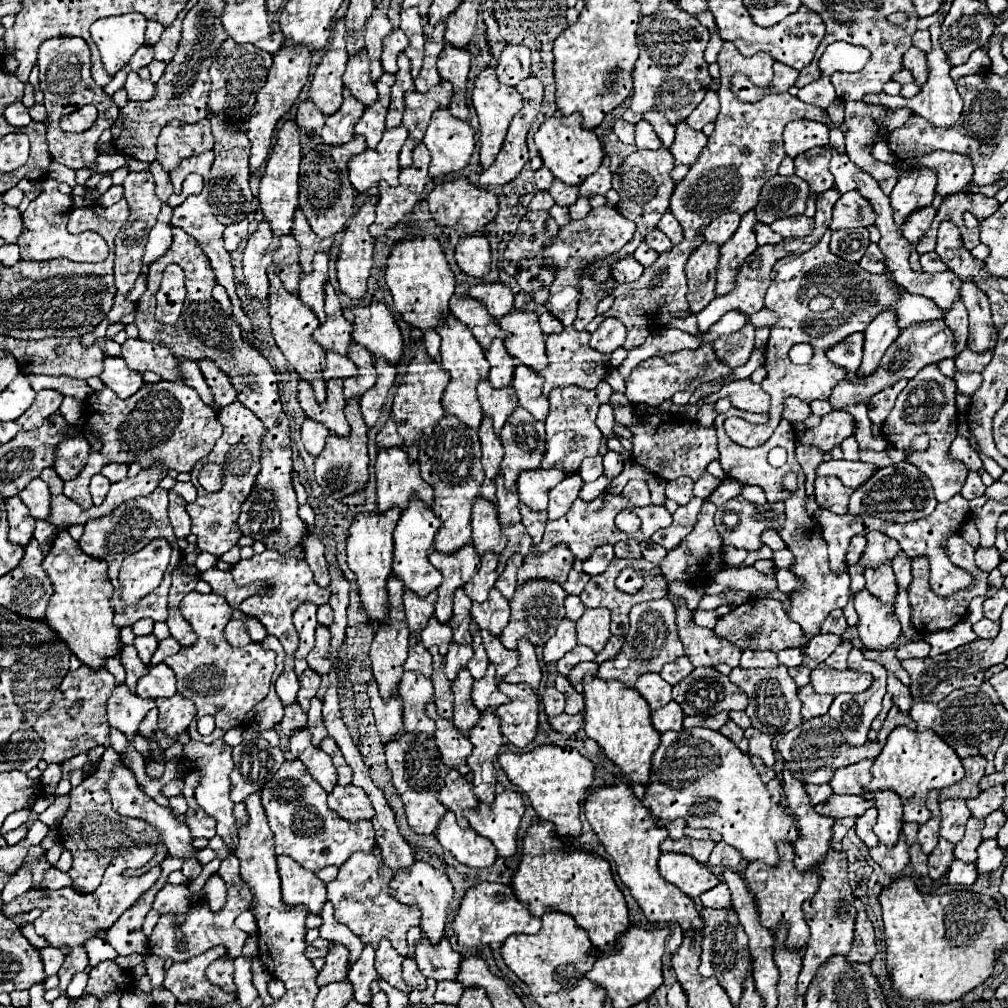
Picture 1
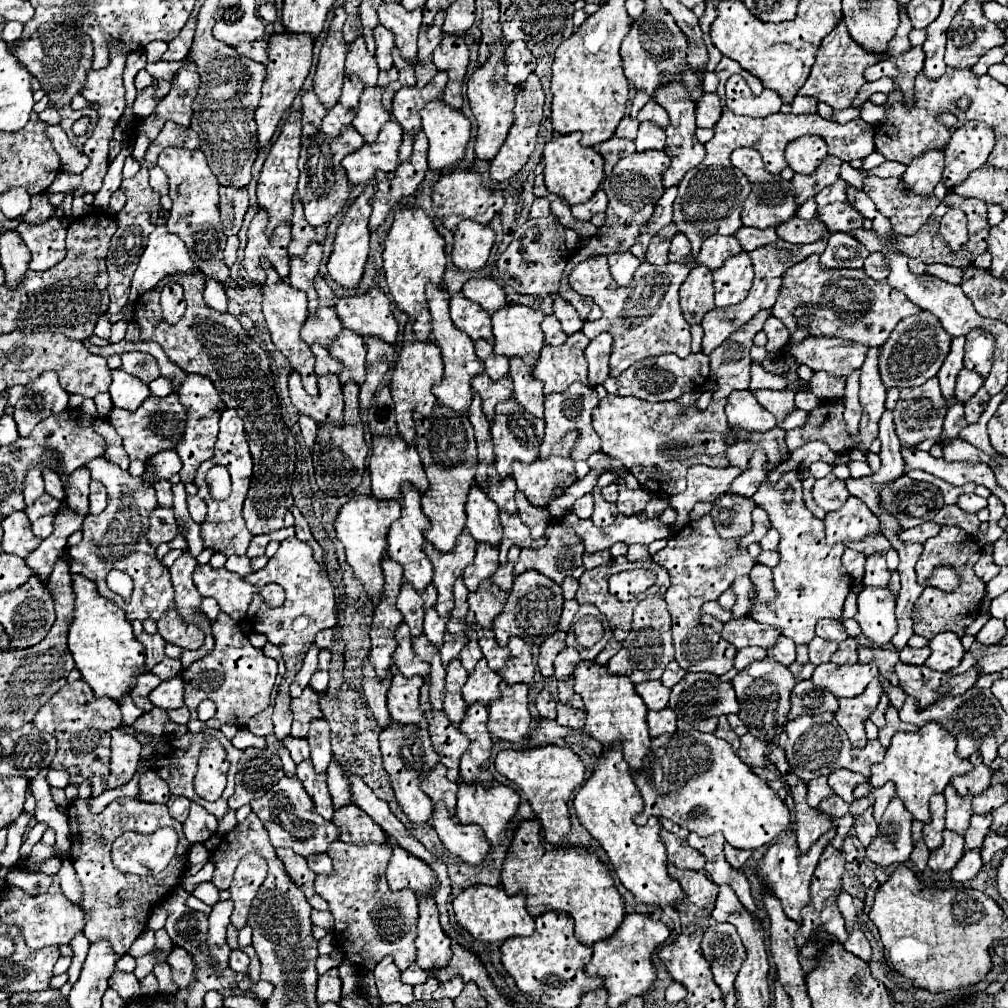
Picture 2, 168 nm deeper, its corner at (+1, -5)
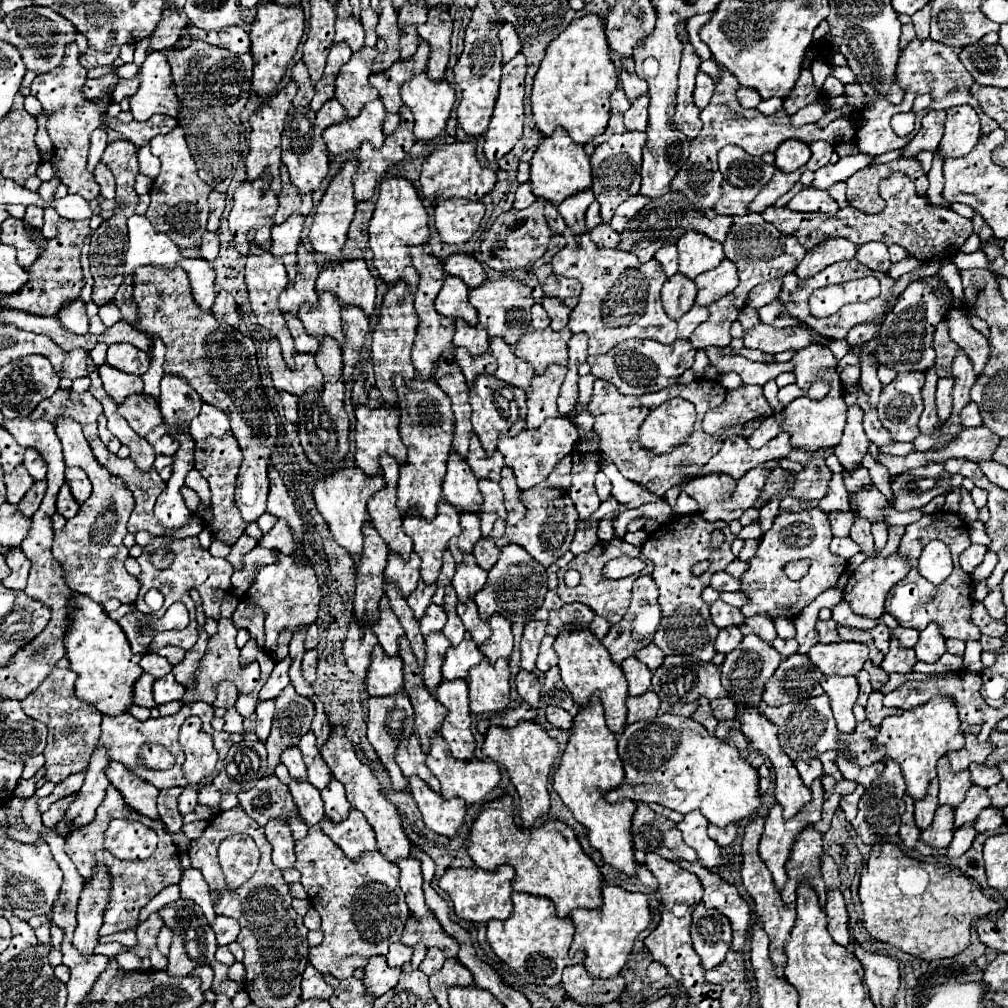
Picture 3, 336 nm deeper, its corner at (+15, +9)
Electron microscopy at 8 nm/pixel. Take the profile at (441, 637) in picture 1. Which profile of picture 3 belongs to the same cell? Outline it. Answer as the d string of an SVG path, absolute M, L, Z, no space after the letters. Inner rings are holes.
M420 582L418 588L406 598L406 600L408 600L408 606L412 608L416 620L420 620L420 618L424 616L428 604L432 602L432 594L434 594L434 592L436 592L436 586L428 586L428 584Z

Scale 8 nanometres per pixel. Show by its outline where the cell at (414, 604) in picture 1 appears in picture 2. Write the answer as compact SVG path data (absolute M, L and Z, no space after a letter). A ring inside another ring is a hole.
M404 582L400 596L398 596L398 610L404 616L404 622L410 626L412 636L420 636L422 634L422 620L424 620L424 612L426 608L432 608L436 604L436 588L432 584L426 586L426 590L418 592L414 590L412 584Z

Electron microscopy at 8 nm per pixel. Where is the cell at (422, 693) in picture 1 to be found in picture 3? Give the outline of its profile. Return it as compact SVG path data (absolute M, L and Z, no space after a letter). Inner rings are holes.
M382 646L372 652L372 664L368 668L366 690L370 696L394 696L404 690L402 684L402 660L384 654Z

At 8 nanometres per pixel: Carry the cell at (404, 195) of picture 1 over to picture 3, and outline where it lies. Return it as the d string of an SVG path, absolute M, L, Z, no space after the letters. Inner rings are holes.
M408 106L400 108L400 126L394 134L386 136L384 146L380 150L374 150L368 142L364 142L356 154L358 160L358 172L354 174L354 198L356 202L370 200L374 194L374 188L382 182L388 168L396 166L414 146L414 118Z

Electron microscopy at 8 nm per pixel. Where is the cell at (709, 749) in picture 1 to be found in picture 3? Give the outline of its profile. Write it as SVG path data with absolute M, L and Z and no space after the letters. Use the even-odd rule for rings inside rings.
M662 714L656 716L654 720L638 720L634 724L628 724L624 732L618 734L618 756L624 762L626 778L620 788L606 794L608 802L620 802L620 800L646 802L646 804L656 802L680 814L700 810L708 818L708 822L718 828L726 828L728 824L738 824L742 820L748 820L762 806L760 790L758 790L758 782L760 782L758 770L752 768L746 760L742 760L734 746L720 742L716 736L708 734L708 730L702 724L694 722L692 718Z

